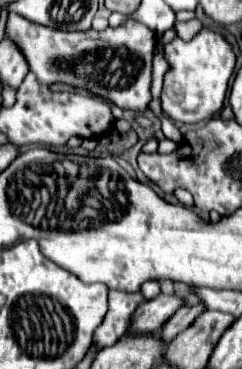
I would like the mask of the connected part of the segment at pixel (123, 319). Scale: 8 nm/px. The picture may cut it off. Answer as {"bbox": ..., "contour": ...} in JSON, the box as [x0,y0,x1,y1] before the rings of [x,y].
{"bbox":[93,291,143,351],"contour":[[[109,291],[109,311],[103,323],[93,333],[93,343],[97,351],[117,343],[129,329],[135,309],[143,303],[141,293],[123,293],[123,291]]]}

